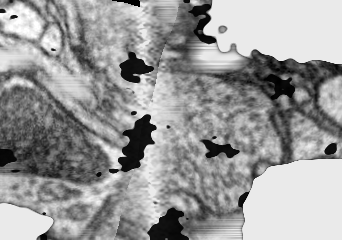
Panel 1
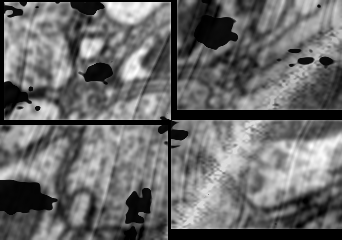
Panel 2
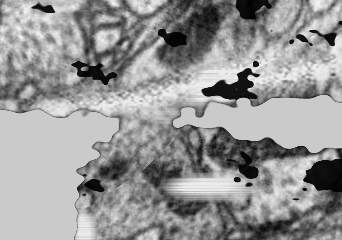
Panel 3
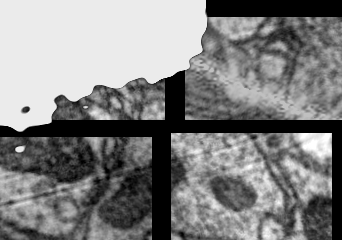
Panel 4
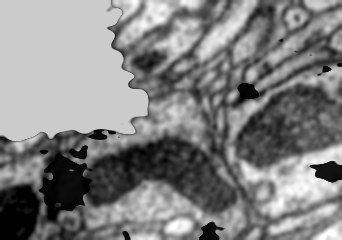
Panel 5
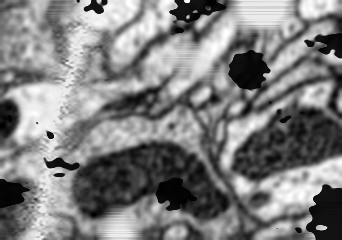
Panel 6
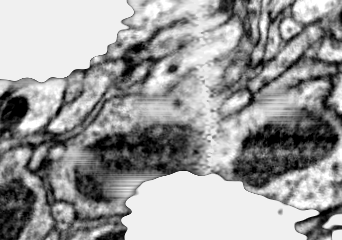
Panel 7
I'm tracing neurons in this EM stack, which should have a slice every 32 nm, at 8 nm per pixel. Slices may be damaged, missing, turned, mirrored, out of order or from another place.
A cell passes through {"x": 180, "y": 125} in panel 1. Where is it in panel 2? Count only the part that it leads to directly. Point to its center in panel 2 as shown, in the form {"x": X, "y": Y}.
{"x": 144, "y": 156}

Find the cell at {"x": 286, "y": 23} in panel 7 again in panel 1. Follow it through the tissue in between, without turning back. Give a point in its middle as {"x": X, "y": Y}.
{"x": 51, "y": 41}

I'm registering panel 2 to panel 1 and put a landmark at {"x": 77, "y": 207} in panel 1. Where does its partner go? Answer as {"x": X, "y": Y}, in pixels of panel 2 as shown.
{"x": 249, "y": 173}

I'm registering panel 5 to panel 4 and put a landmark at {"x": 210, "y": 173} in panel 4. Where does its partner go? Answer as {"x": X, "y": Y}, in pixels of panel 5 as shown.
{"x": 131, "y": 159}

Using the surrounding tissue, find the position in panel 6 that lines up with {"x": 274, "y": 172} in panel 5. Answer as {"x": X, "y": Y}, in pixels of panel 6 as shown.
{"x": 270, "y": 181}

